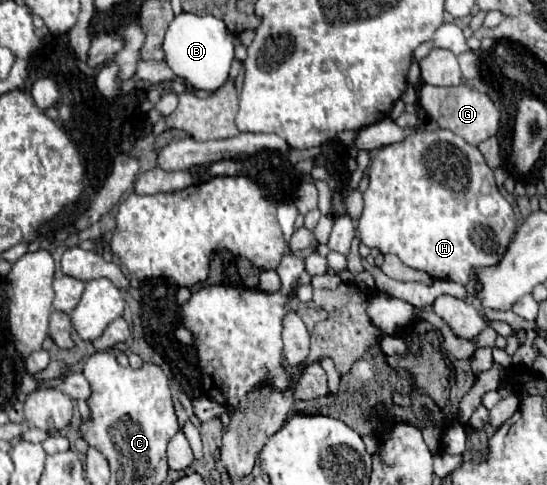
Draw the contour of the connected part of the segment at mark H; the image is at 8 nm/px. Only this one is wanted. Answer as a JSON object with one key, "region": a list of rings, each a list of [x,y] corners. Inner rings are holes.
{"region":[[[451,130],[413,132],[403,142],[379,148],[369,164],[369,188],[363,192],[363,200],[363,216],[357,222],[361,242],[369,248],[379,248],[381,254],[395,254],[409,268],[423,270],[439,280],[465,284],[473,266],[497,264],[515,232],[513,208],[497,190],[493,172],[487,168],[481,152],[477,146],[451,134]],[[485,198],[493,200],[491,216],[481,208]]]}

